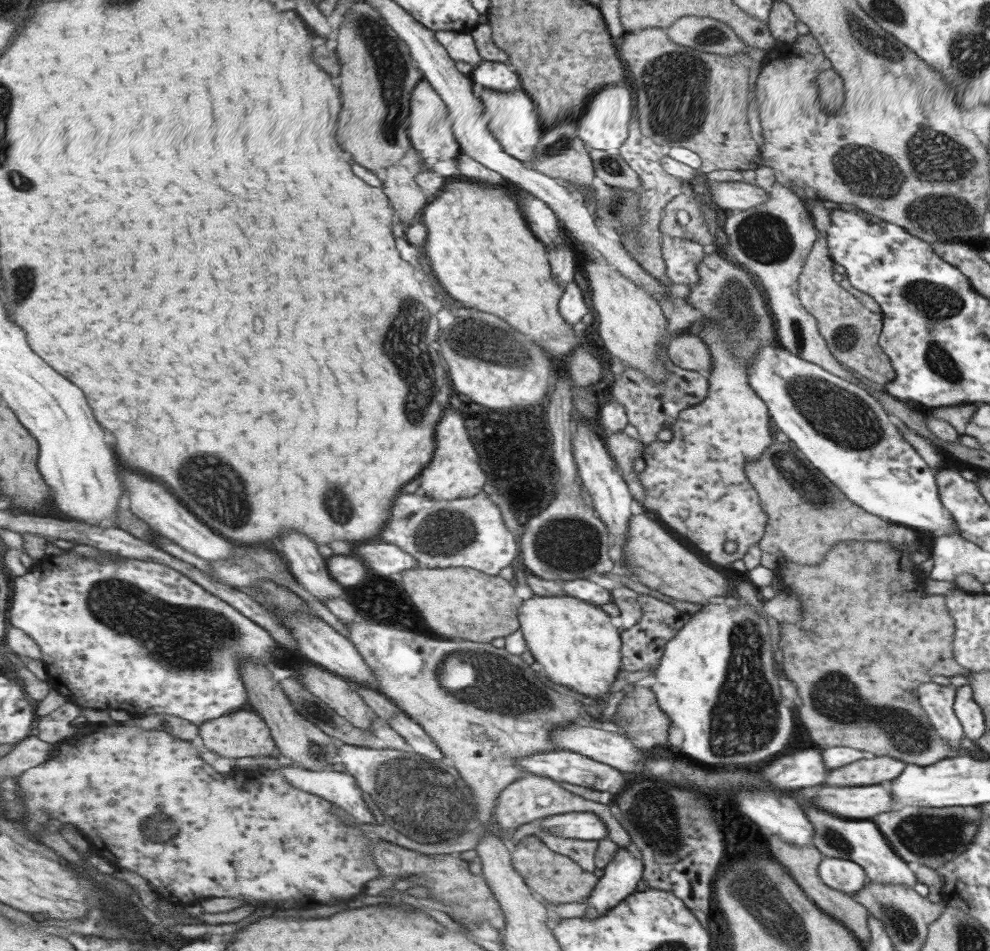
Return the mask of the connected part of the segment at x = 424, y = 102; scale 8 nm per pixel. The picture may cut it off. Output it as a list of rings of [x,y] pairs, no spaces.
[[[425,80],[419,81],[419,84],[415,85],[413,91],[410,94],[410,112],[407,116],[407,133],[410,140],[410,146],[413,147],[421,158],[437,158],[441,156],[448,159],[455,158],[457,154],[457,141],[451,136],[451,128],[449,128],[449,122],[445,122],[447,118],[447,110],[445,110],[442,98],[435,92],[434,88]]]

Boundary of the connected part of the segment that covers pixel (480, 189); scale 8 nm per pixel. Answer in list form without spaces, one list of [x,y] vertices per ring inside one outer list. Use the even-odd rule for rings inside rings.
[[[451,182],[441,188],[439,194],[423,208],[421,222],[426,228],[423,252],[431,262],[431,270],[437,276],[445,292],[465,308],[477,308],[481,312],[491,312],[501,320],[507,320],[511,328],[531,337],[543,352],[547,352],[557,362],[564,361],[571,348],[577,346],[577,336],[573,328],[559,315],[558,302],[563,293],[563,286],[551,282],[547,252],[539,240],[533,238],[525,226],[521,212],[517,210],[515,200],[507,190],[493,188],[495,184],[469,184],[469,182]]]

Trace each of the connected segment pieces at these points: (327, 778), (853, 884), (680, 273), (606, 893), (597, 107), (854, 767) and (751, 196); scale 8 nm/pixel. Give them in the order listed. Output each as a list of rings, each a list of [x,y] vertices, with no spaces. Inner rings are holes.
[[[279,767],[279,773],[293,782],[297,788],[323,796],[347,811],[355,820],[363,824],[374,824],[373,816],[363,799],[362,791],[357,788],[355,778],[343,772],[332,770],[311,771],[301,767]]]
[[[823,856],[818,864],[818,876],[824,886],[853,896],[867,882],[866,873],[855,862]]]
[[[661,234],[661,258],[664,276],[673,286],[683,284],[688,290],[699,281],[698,268],[702,264],[703,250],[699,243],[689,239]]]
[[[618,847],[603,868],[594,890],[583,903],[587,908],[579,917],[593,919],[613,908],[635,891],[642,878],[643,864],[632,847]]]
[[[613,85],[613,88],[603,88],[595,94],[595,98],[587,104],[587,110],[583,111],[583,116],[576,125],[576,132],[579,140],[587,144],[589,148],[595,150],[613,151],[622,146],[629,136],[630,119],[635,101],[631,86]]]
[[[875,756],[865,760],[855,760],[851,764],[839,766],[827,774],[827,786],[865,786],[879,784],[885,780],[897,779],[906,765],[901,760],[889,756]]]
[[[706,180],[707,192],[711,194],[713,204],[719,208],[732,212],[752,209],[767,202],[769,192],[743,181],[716,182]]]

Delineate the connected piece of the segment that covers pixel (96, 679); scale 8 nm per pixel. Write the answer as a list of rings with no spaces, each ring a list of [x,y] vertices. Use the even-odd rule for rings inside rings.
[[[71,552],[59,556],[46,555],[37,564],[34,564],[27,574],[13,580],[15,596],[12,596],[11,624],[23,629],[23,632],[27,632],[39,644],[43,652],[42,662],[47,672],[47,681],[55,689],[62,691],[70,702],[80,707],[98,708],[99,710],[125,710],[130,715],[172,714],[199,727],[207,721],[249,708],[250,693],[247,692],[245,680],[243,680],[243,660],[251,660],[253,664],[263,664],[263,666],[274,663],[280,670],[286,671],[285,666],[281,666],[282,658],[277,654],[277,648],[281,646],[271,636],[271,633],[262,625],[251,620],[250,617],[239,612],[238,609],[233,608],[227,601],[221,600],[219,596],[215,596],[214,593],[203,588],[201,584],[191,580],[191,577],[185,576],[183,572],[179,572],[171,566],[163,566],[155,561],[137,560],[123,556],[119,558],[119,555],[113,555],[118,559],[101,558],[98,560],[85,558]]]

